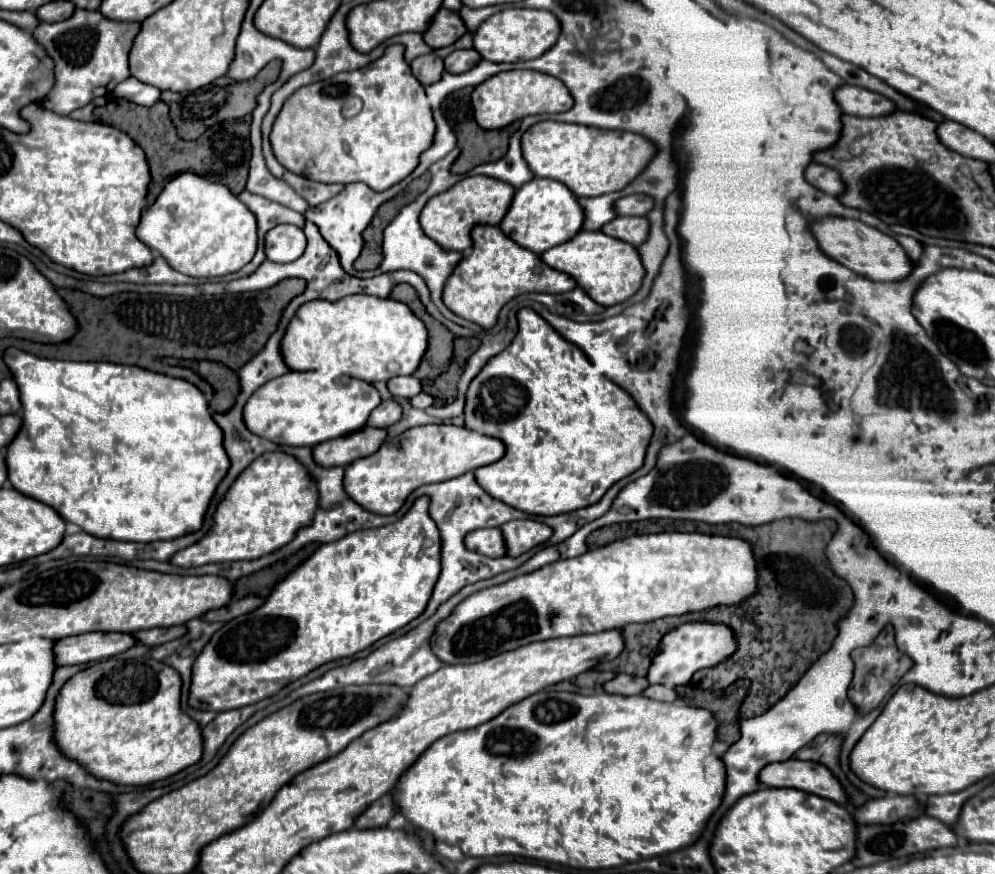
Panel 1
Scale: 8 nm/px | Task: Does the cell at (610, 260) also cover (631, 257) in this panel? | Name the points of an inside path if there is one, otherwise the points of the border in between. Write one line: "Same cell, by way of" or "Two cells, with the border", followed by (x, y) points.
Same cell, by way of (621, 258)

